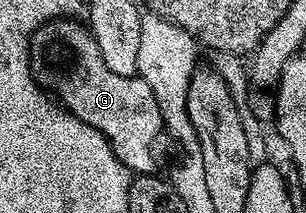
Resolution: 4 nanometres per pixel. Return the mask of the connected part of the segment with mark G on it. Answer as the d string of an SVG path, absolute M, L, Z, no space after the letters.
M65 16L36 31L30 39L32 73L49 95L55 96L61 107L78 120L98 128L108 138L114 156L126 164L133 175L147 174L152 167L152 145L164 130L164 117L150 92L150 84L139 76L127 78L110 72L98 52L87 25L80 26Z

